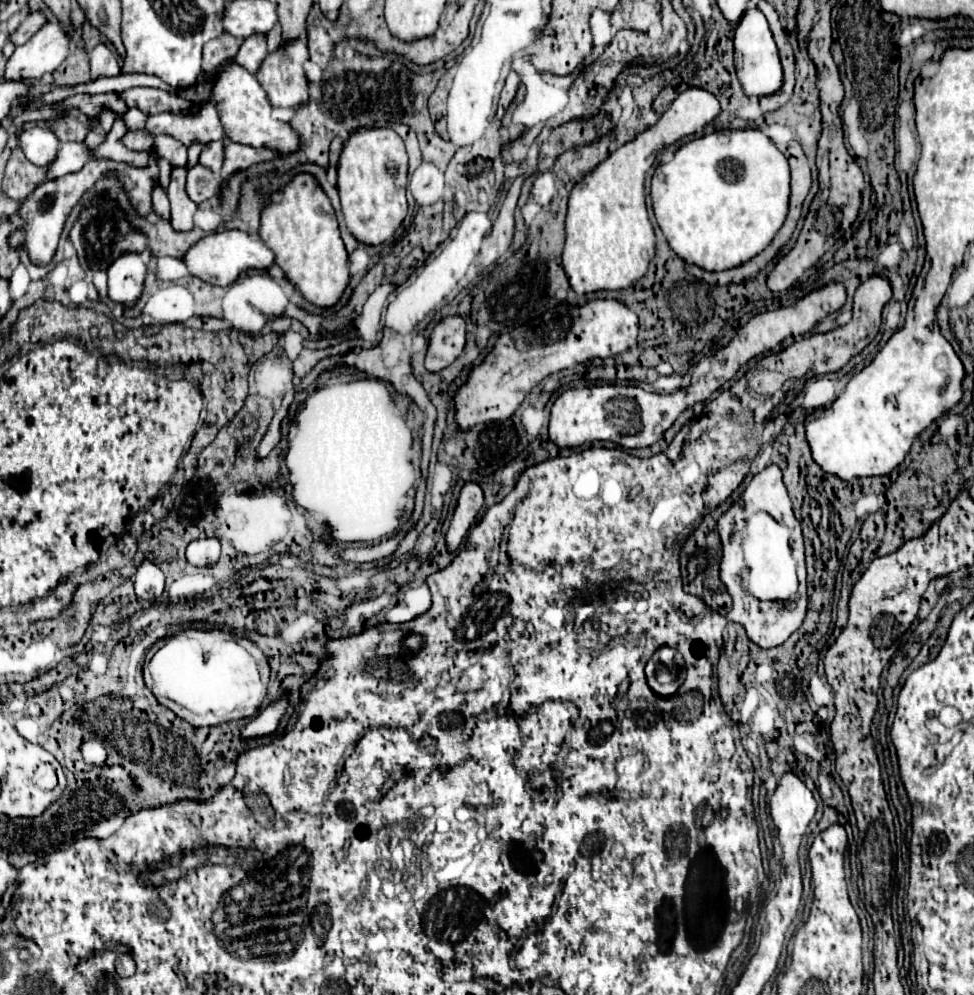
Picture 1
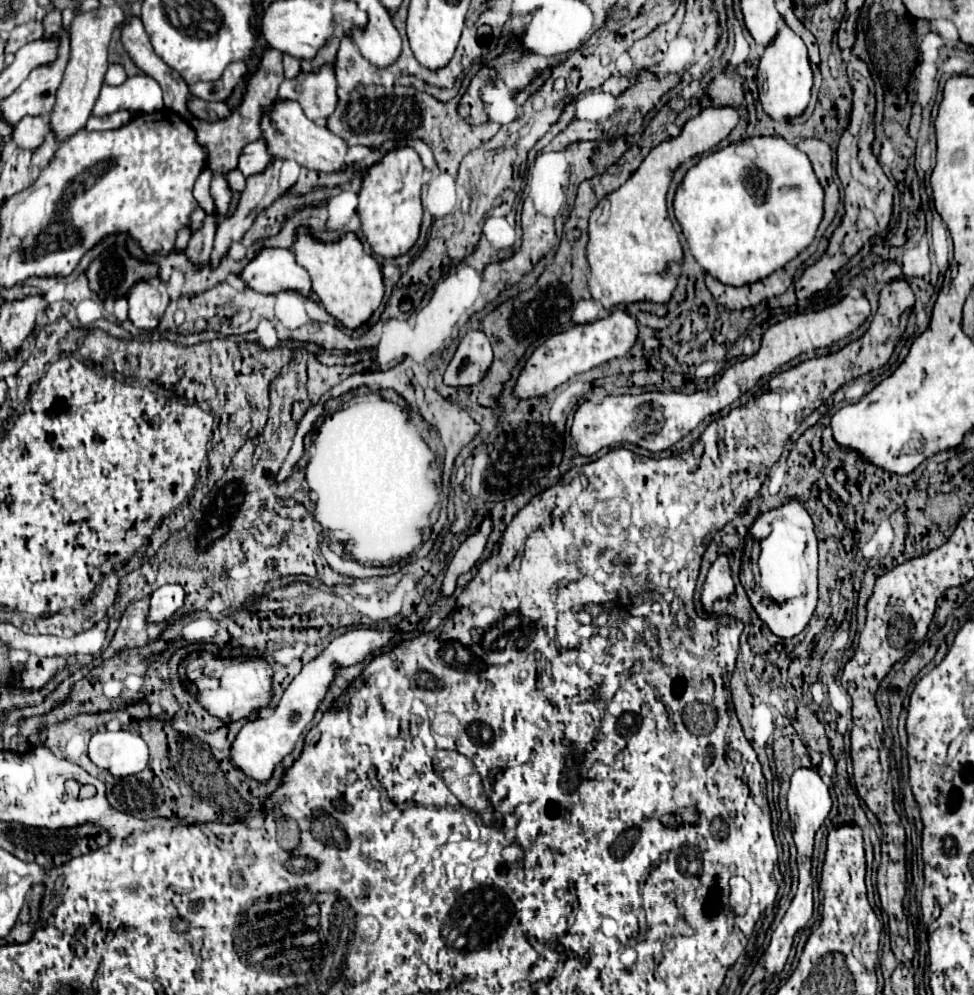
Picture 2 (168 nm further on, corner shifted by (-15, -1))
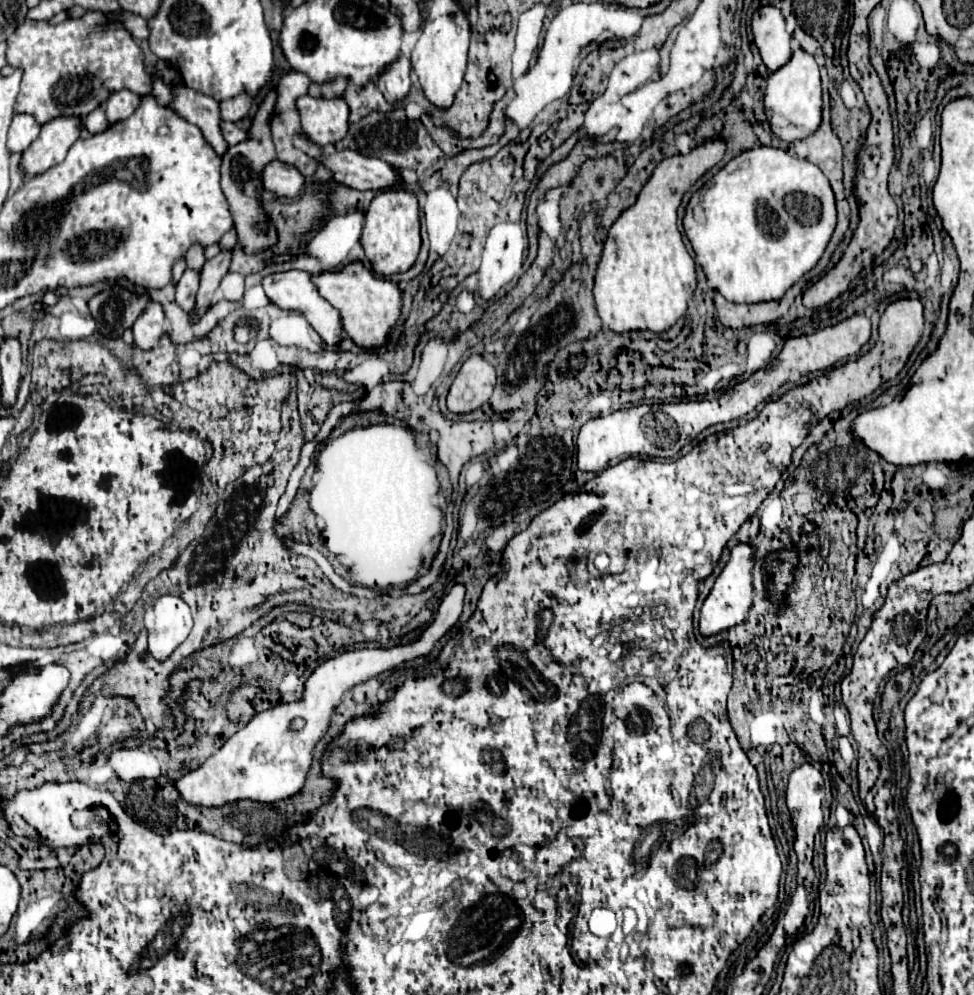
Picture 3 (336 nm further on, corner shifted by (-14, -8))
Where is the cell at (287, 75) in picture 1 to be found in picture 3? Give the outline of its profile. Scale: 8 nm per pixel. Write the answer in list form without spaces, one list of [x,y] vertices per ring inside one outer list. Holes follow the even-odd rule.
[[[299,96],[297,110],[303,132],[317,144],[335,144],[347,134],[349,108],[343,98],[311,98]]]

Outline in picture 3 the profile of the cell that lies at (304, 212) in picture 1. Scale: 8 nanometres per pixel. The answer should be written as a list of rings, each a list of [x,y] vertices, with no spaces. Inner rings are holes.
[[[349,262],[339,272],[319,272],[311,274],[311,282],[319,294],[339,312],[343,330],[361,348],[381,346],[391,326],[397,322],[401,310],[401,290],[387,278],[375,276],[363,262]]]

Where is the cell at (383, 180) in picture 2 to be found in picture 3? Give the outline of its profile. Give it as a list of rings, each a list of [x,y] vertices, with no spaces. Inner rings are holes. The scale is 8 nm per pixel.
[[[385,188],[377,192],[365,212],[365,226],[361,232],[361,246],[365,248],[365,256],[373,264],[373,270],[381,276],[391,276],[397,272],[405,272],[417,260],[421,248],[419,236],[419,204],[415,192]]]

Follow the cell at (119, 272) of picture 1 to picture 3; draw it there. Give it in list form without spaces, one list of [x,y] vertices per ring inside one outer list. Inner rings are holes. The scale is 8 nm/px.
[[[149,302],[133,324],[135,344],[143,350],[149,350],[159,342],[163,332],[167,332],[167,318],[163,306],[159,302]]]

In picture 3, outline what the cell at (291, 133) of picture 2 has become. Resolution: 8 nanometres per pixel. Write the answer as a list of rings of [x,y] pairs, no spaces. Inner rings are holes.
[[[295,134],[293,136],[293,146],[307,152],[307,156],[315,158],[319,164],[327,166],[333,174],[333,180],[339,182],[339,184],[345,184],[349,188],[355,188],[355,190],[385,190],[389,186],[393,186],[397,182],[397,172],[393,166],[389,166],[387,162],[379,160],[379,158],[371,158],[371,156],[363,156],[355,150],[349,150],[349,148],[343,148],[343,150],[335,150],[333,154],[327,154],[325,148],[317,142],[313,142],[307,134]]]

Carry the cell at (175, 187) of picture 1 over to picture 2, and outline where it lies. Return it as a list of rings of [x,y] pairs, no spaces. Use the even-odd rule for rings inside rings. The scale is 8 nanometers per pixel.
[[[206,217],[204,227],[190,237],[190,243],[186,247],[188,259],[196,265],[204,265],[204,261],[210,261],[212,253],[212,243],[214,243],[214,233],[216,233],[218,221],[214,217]]]

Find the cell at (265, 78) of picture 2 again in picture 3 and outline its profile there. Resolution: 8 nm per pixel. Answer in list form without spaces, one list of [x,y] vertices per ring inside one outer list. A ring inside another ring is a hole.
[[[269,90],[253,116],[249,136],[239,144],[229,146],[227,152],[221,156],[221,188],[229,202],[239,244],[247,254],[261,252],[277,242],[277,232],[271,228],[271,222],[265,218],[257,200],[257,190],[261,188],[261,170],[271,160],[275,160],[275,146],[271,140],[271,116],[275,112],[275,106],[277,106],[277,90]]]

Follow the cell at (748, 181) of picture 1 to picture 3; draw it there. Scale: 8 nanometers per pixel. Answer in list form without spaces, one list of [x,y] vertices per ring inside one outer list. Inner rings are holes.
[[[757,146],[729,160],[691,196],[683,228],[713,290],[731,302],[777,300],[819,262],[835,230],[835,198],[829,180],[809,160],[793,158],[773,146]]]

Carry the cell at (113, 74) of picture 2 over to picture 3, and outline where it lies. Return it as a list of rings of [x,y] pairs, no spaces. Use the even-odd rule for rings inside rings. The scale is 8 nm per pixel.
[[[119,90],[119,92],[111,94],[109,100],[105,102],[105,112],[107,112],[109,124],[117,124],[117,122],[129,118],[137,110],[139,102],[141,102],[141,96],[131,90]]]

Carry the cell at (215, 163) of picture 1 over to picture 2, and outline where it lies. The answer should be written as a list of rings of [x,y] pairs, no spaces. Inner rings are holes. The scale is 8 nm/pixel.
[[[260,139],[260,141],[254,141],[254,143],[250,143],[250,145],[244,147],[244,153],[242,153],[242,157],[240,157],[238,169],[240,169],[246,177],[250,177],[250,175],[262,173],[272,161],[274,161],[274,157],[268,153],[266,141]]]

